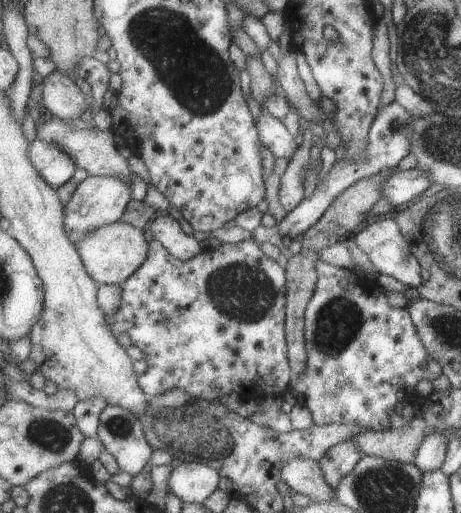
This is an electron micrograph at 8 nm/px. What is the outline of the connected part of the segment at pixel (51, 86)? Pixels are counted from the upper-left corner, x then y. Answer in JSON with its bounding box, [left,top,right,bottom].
[43,70,89,120]

